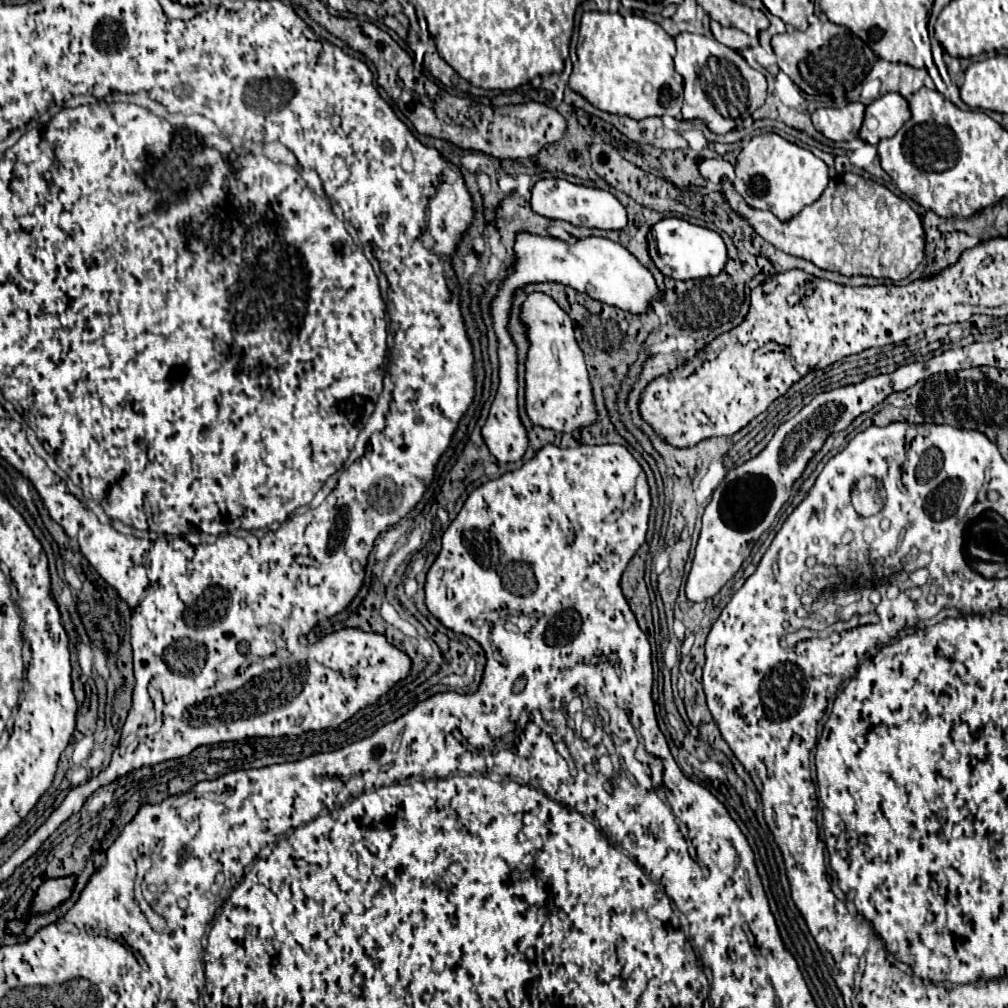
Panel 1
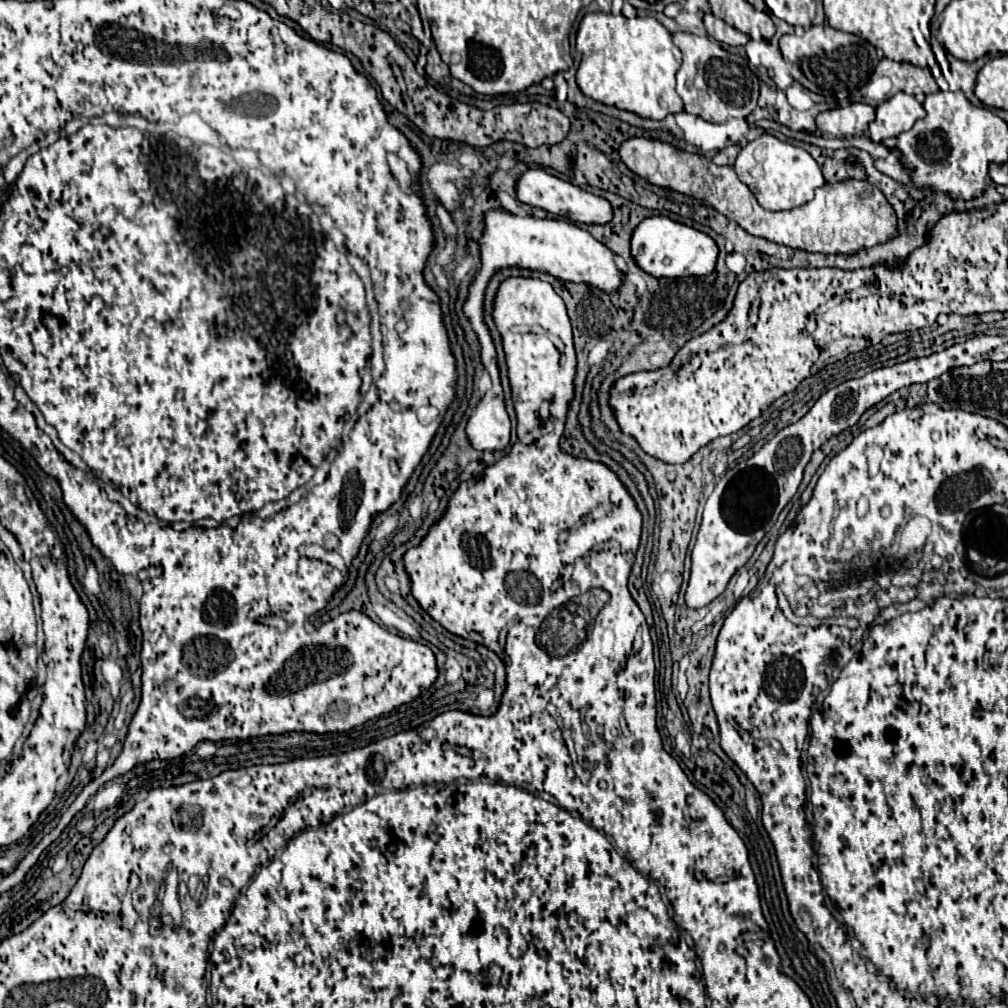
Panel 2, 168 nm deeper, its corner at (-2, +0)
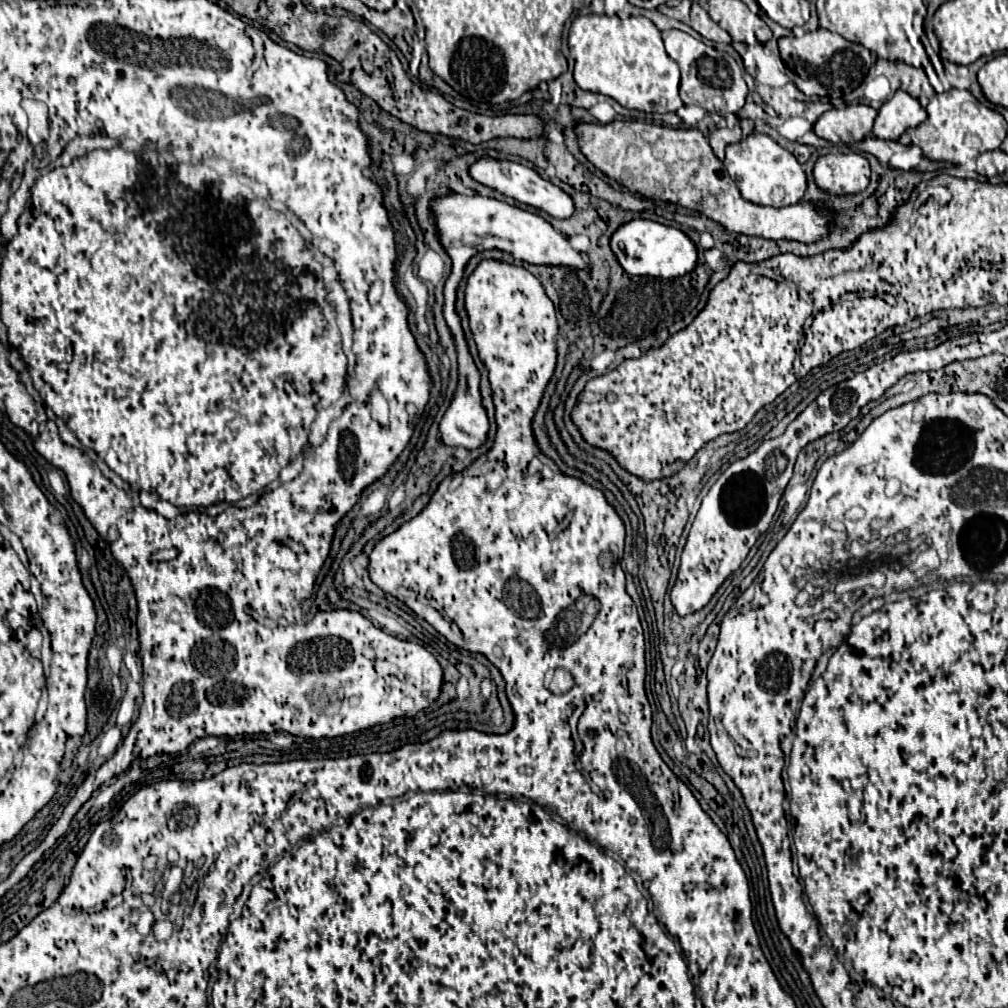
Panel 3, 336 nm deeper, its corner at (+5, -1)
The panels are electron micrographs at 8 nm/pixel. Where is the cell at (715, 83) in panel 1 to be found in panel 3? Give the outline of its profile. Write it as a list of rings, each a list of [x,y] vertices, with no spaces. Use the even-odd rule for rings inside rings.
[[[681,30],[663,32],[663,40],[665,40],[667,54],[679,64],[679,70],[681,70],[679,88],[681,88],[681,100],[685,106],[697,104],[707,112],[715,112],[715,114],[737,114],[745,106],[749,88],[743,80],[741,68],[729,54],[723,54],[713,46],[707,46],[705,42],[695,40],[693,36]]]

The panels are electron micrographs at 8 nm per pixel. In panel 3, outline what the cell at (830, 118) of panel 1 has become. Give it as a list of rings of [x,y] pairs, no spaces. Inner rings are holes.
[[[863,104],[847,106],[841,110],[833,108],[825,112],[813,124],[813,132],[819,138],[829,140],[833,144],[839,144],[839,142],[853,144],[853,142],[863,140],[871,132],[875,116],[877,116],[877,110]]]

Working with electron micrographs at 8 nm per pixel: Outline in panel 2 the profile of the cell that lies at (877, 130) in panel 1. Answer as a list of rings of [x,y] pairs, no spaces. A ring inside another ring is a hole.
[[[896,93],[876,107],[876,121],[870,123],[870,137],[876,143],[888,137],[898,137],[922,117],[926,117],[926,111],[912,95]]]

